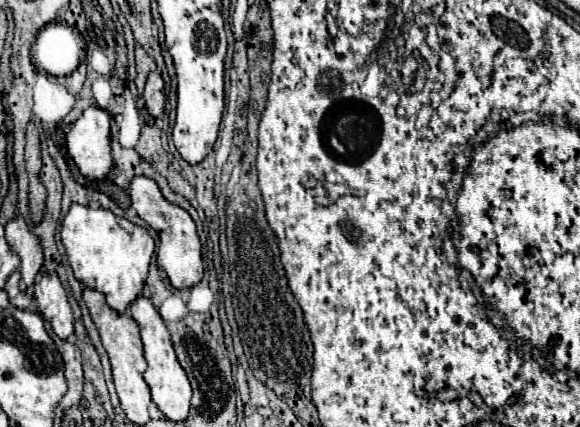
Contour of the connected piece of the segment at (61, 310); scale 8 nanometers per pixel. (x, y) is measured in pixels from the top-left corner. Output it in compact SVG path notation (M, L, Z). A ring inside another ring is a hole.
M47 272L41 276L35 284L35 300L41 316L51 324L53 332L59 338L69 338L73 334L73 312L57 272Z

